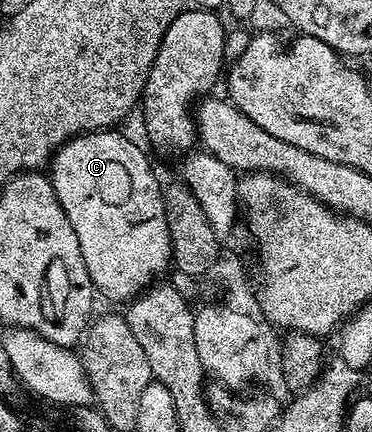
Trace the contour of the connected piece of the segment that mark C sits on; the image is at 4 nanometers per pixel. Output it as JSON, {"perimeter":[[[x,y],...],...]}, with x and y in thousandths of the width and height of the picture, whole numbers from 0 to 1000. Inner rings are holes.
{"perimeter":[[[323,299],[202,313],[140,361],[134,412],[177,502],[188,502],[210,567],[220,567],[220,604],[231,604],[242,650],[266,681],[272,674],[290,692],[352,697],[438,639],[430,634],[462,609],[462,560],[446,521],[435,424],[419,417],[406,373],[360,324],[341,322]]]}

